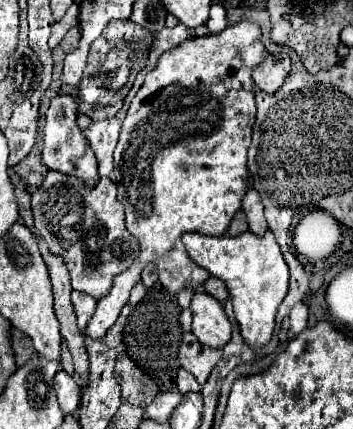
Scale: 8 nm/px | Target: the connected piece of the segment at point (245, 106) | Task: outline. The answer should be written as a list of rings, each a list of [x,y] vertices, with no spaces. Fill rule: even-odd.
[[[239,21],[235,25],[227,25],[219,33],[193,37],[179,43],[163,53],[155,69],[147,73],[143,87],[131,101],[115,149],[115,183],[119,189],[117,199],[125,207],[129,233],[139,239],[139,263],[133,263],[133,267],[119,273],[111,291],[97,301],[97,309],[85,329],[91,339],[103,339],[107,329],[117,321],[121,307],[129,301],[131,287],[141,279],[141,271],[147,263],[157,263],[187,231],[223,235],[233,215],[241,209],[241,199],[249,189],[247,149],[251,145],[251,129],[257,109],[251,73],[267,55],[269,53],[261,43],[261,25]]]

